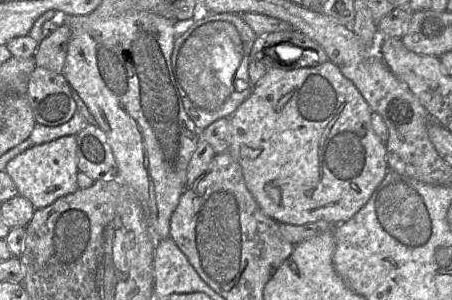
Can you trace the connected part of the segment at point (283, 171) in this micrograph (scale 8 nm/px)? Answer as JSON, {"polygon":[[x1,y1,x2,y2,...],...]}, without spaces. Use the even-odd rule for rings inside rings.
{"polygon":[[274,58,276,63,256,84,248,96,235,112,229,117,231,124,231,142,228,152,240,164,247,189,252,194,263,213,277,223,291,225,305,225,318,221,326,221,332,225,342,224,351,219,367,203,373,192,383,181,389,168,387,163,387,151,385,143,376,135,371,125,372,110,363,98,357,87,346,78,340,69,331,61,326,61,315,67,299,67,300,62,294,62,291,67,283,65,290,58]]}

